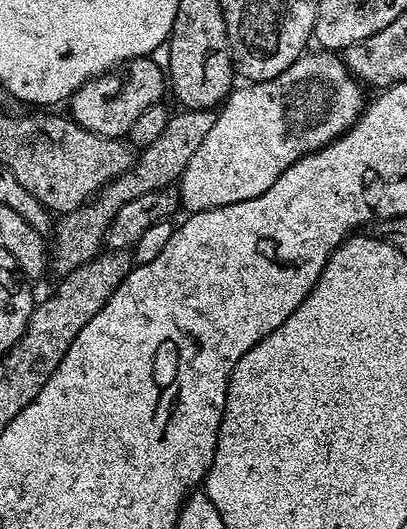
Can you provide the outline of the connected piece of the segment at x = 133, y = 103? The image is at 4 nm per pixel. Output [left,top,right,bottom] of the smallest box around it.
[69,57,168,137]

